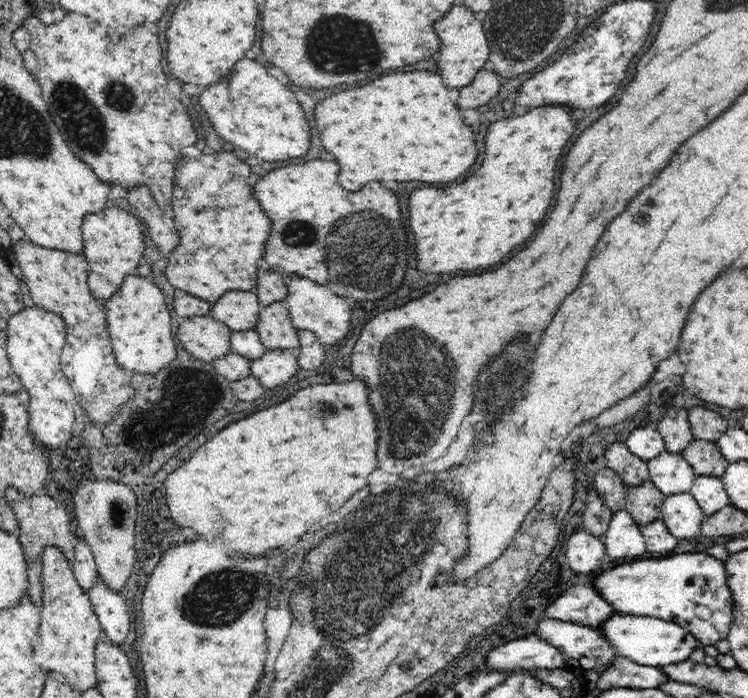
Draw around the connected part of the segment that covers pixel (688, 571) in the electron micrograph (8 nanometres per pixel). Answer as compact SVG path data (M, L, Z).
M704 552L670 554L658 558L638 558L626 564L618 564L618 568L612 568L596 578L597 596L601 600L608 601L609 608L613 612L622 615L636 615L637 617L654 617L665 621L674 622L682 628L690 631L703 645L714 645L718 640L727 638L730 626L732 626L732 593L729 592L726 583L724 561Z

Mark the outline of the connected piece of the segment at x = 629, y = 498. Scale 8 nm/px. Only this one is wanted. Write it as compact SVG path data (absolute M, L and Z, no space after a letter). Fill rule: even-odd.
M644 480L638 486L627 487L625 505L622 507L631 513L641 526L654 522L661 516L661 506L665 494L654 483Z

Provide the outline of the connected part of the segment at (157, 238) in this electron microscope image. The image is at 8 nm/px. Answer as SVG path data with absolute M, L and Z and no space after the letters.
M147 186L128 188L126 193L126 200L137 210L138 216L144 221L148 236L154 240L161 254L168 254L168 250L172 250L176 242L180 242L174 220L166 216L164 209L155 201Z

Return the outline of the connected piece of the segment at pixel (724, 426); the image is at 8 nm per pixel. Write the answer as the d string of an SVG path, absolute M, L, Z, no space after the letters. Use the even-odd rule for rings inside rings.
M704 407L689 409L688 418L694 439L716 443L729 430L729 422L720 413Z

